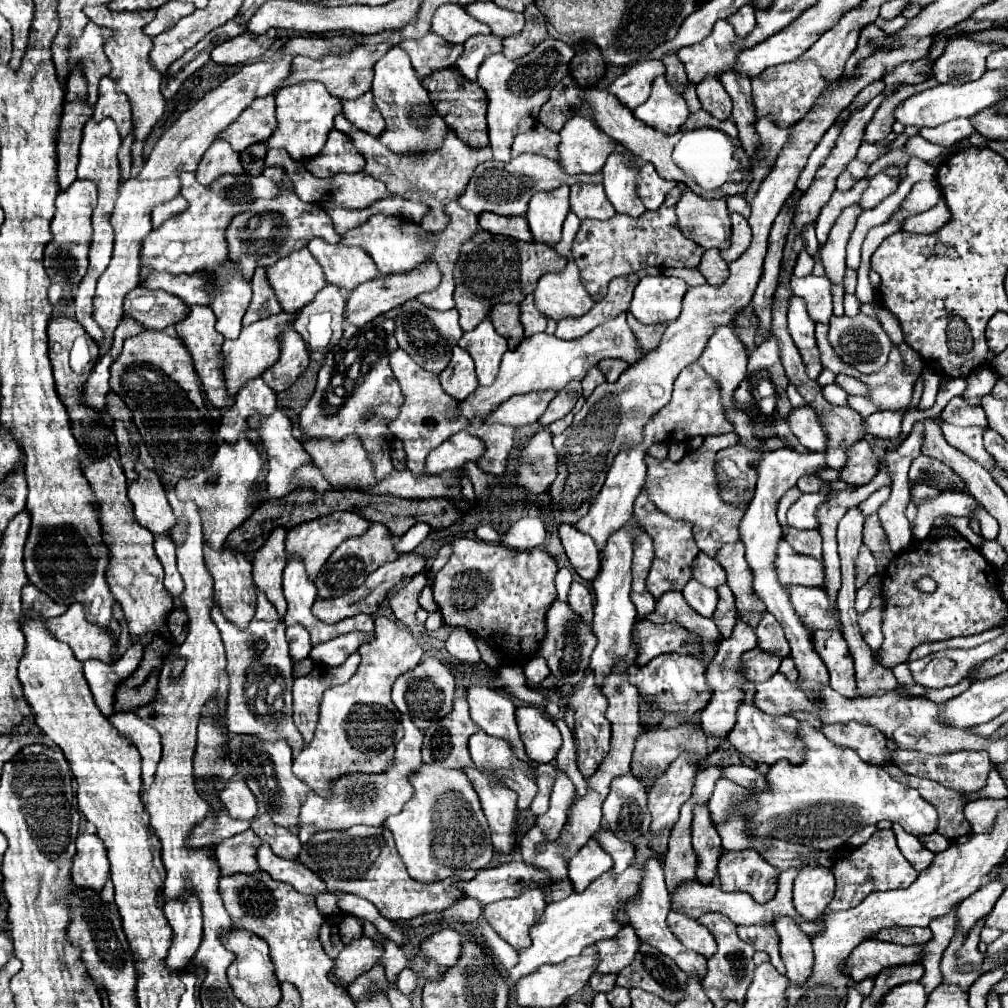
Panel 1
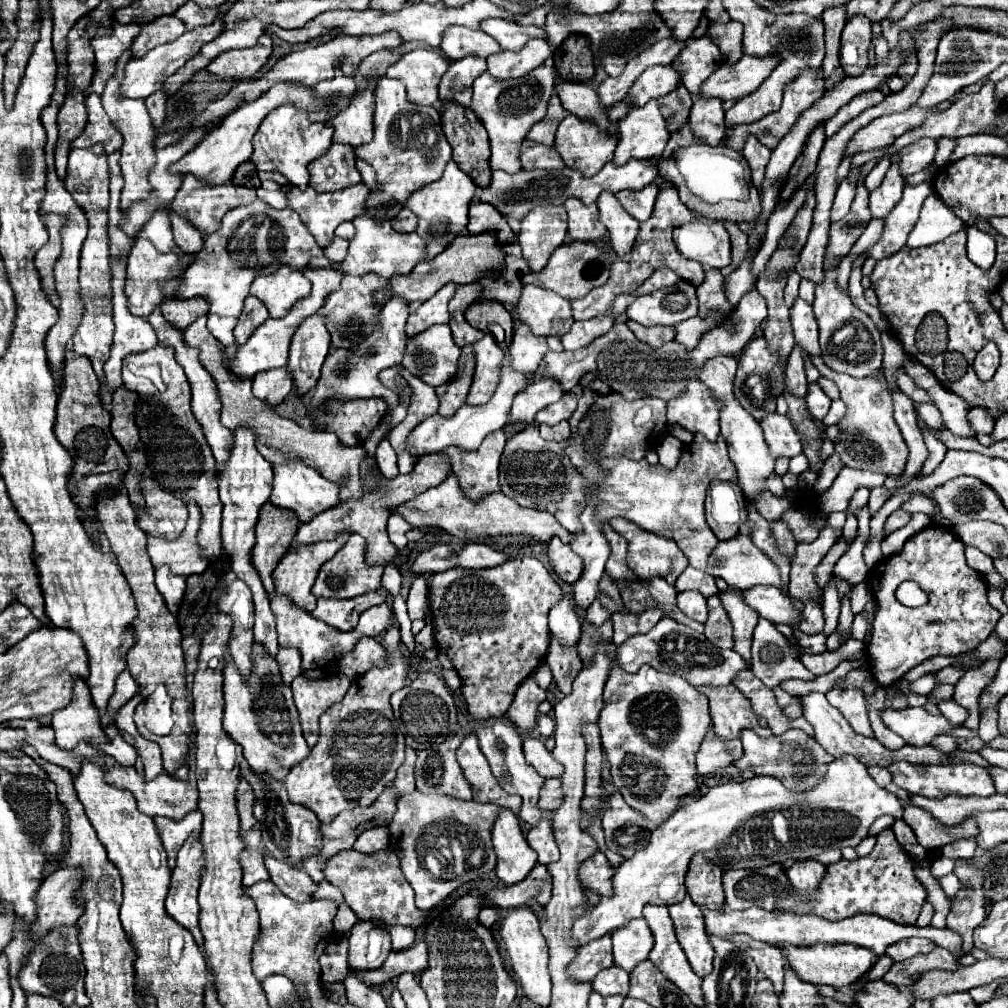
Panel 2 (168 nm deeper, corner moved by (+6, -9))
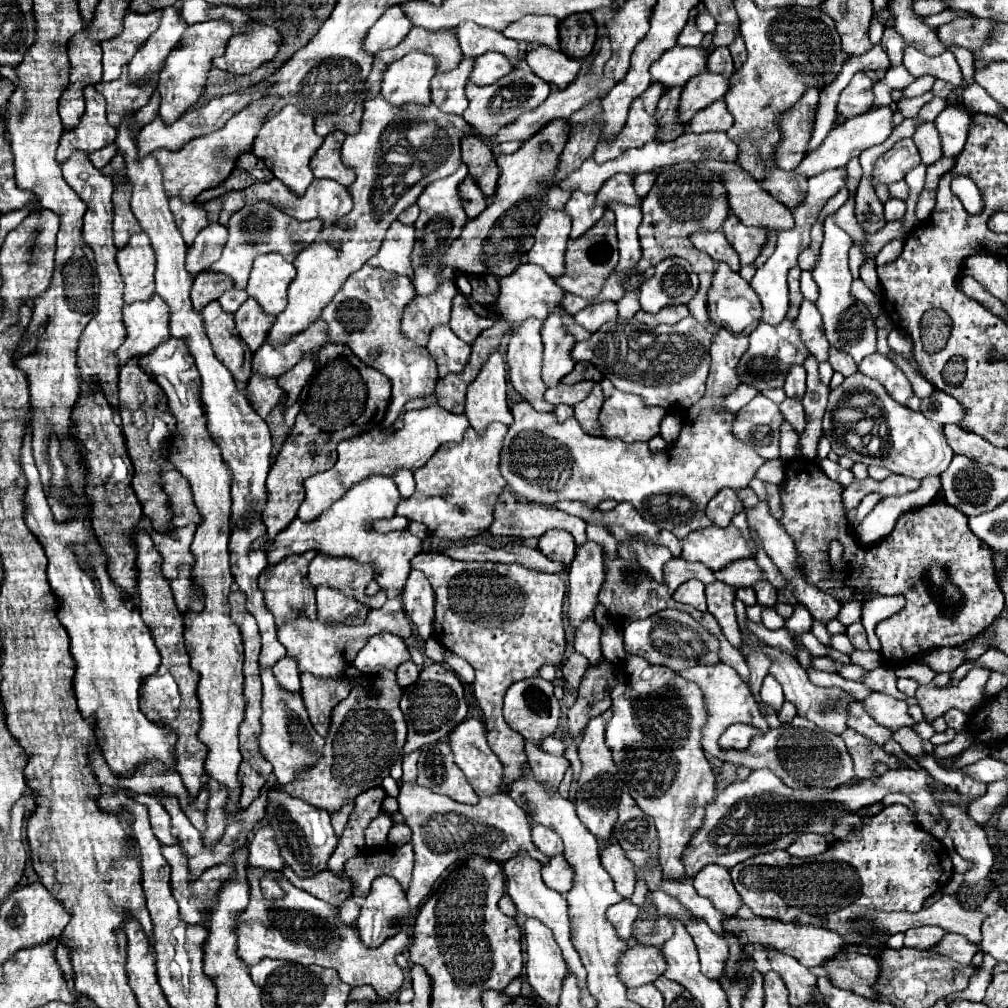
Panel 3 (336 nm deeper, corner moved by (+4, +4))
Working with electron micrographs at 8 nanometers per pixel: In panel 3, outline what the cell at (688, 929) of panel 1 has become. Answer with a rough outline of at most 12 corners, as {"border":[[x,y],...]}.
{"border":[[705,922],[685,928],[699,950],[701,972],[721,980],[729,944]]}

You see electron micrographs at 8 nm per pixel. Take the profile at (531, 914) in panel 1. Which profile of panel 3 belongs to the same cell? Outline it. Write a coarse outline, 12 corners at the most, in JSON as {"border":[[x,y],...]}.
{"border":[[525,922],[527,980],[557,1006],[567,964],[551,930]]}

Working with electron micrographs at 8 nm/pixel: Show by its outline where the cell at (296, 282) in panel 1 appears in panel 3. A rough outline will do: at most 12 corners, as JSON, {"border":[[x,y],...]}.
{"border":[[281,254],[253,262],[247,294],[277,316],[295,266]]}

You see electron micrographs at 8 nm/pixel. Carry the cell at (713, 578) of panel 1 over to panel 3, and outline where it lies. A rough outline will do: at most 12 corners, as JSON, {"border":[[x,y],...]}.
{"border":[[671,558],[665,564],[665,582],[673,594],[683,582],[697,578],[715,582],[713,570],[699,562]]}

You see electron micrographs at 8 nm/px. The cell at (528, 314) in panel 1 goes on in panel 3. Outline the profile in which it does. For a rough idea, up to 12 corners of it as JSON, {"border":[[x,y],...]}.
{"border":[[525,320],[507,350],[513,388],[553,412],[541,382],[541,320]]}

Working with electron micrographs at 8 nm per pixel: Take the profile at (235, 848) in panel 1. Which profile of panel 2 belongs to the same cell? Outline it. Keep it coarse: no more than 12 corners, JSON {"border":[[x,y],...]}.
{"border":[[241,831],[243,885],[269,879],[263,865],[261,833]]}

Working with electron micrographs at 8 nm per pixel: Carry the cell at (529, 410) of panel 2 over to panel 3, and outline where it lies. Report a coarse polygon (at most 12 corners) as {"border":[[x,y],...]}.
{"border":[[563,306],[543,320],[543,382],[557,386],[575,366]]}

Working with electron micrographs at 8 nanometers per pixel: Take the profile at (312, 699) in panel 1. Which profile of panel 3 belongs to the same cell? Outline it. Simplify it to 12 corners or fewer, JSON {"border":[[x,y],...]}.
{"border":[[301,674],[301,696],[317,734],[329,732],[331,712],[349,696],[347,680]]}

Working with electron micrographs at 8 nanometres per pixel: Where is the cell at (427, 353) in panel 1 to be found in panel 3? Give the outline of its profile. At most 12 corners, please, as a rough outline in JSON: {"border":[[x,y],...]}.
{"border":[[449,326],[431,332],[427,350],[439,378],[459,374],[471,346]]}

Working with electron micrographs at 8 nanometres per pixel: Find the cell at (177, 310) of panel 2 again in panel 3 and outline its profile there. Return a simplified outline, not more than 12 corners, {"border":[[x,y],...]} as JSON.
{"border":[[201,272],[195,278],[191,300],[203,310],[225,290],[233,278]]}

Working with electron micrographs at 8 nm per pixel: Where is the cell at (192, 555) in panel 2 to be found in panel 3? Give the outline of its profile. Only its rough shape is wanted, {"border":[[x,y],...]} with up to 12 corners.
{"border":[[149,518],[141,528],[151,534],[161,552],[161,571],[167,579],[178,575],[183,564],[195,564],[190,546],[195,524],[155,532]]}

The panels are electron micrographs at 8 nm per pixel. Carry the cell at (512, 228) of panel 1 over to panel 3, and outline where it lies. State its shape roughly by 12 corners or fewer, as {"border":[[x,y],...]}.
{"border":[[471,176],[461,182],[461,202],[469,218],[487,206]]}

